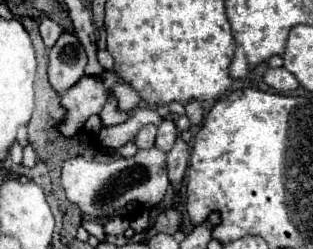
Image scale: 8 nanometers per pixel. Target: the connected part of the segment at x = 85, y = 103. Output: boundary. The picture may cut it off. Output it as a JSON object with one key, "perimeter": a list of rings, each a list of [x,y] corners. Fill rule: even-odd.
{"perimeter":[[[106,71],[104,77],[100,77],[100,81],[96,81],[96,77],[82,77],[72,89],[68,89],[60,97],[60,105],[66,109],[66,115],[56,125],[58,133],[66,139],[78,135],[86,119],[102,111],[108,91],[116,81],[116,73]]]}

